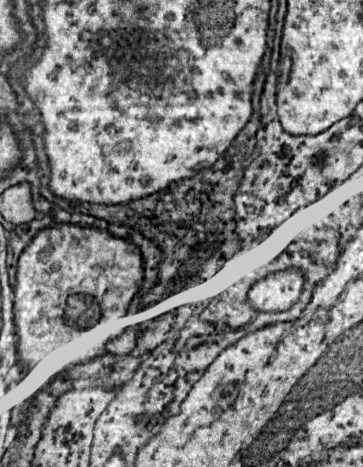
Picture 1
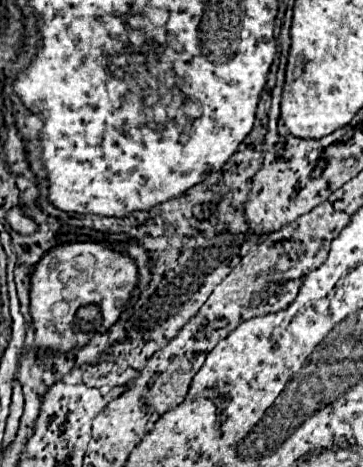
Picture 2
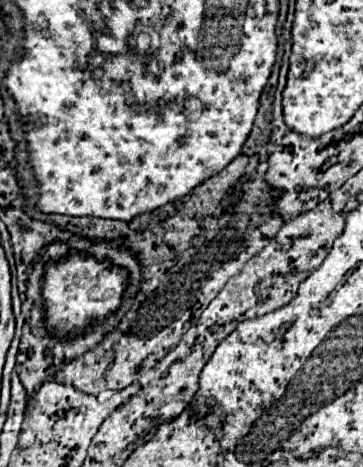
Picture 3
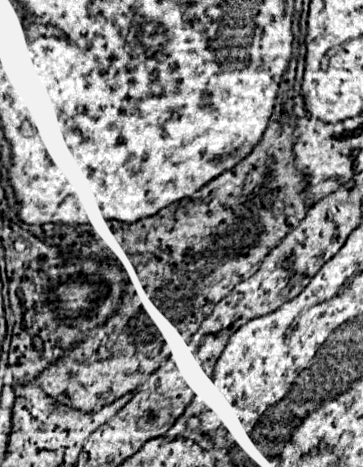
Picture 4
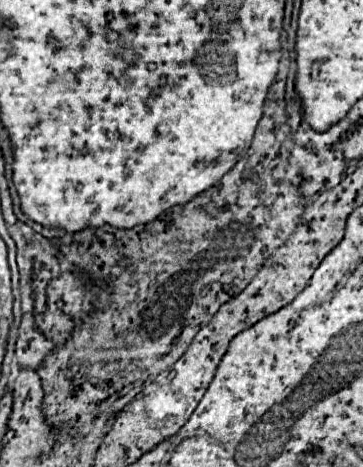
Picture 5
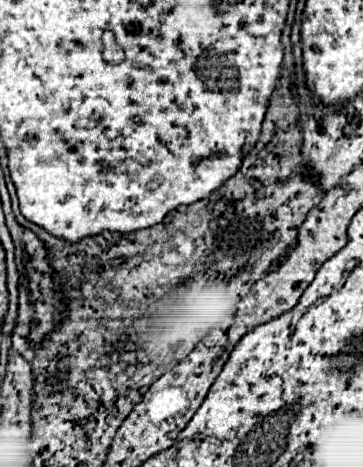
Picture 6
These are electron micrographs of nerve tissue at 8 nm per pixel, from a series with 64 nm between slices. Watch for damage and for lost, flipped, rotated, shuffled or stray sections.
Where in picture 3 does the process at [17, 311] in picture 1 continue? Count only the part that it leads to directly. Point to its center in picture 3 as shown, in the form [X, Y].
[76, 291]

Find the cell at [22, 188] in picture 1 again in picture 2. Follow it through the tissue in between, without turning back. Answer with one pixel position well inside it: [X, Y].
[21, 223]

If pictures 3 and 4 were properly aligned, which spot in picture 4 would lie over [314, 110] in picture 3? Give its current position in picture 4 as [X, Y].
[330, 100]

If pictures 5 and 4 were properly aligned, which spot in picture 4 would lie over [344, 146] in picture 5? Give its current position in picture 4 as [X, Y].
[362, 135]

